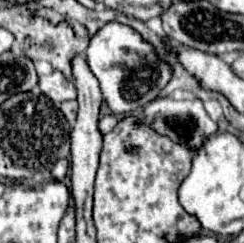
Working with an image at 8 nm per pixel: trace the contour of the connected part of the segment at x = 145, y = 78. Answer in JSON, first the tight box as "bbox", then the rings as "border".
{"bbox":[86,23,172,115],"border":[[[120,23],[104,25],[102,31],[90,39],[86,55],[88,65],[98,79],[102,95],[114,115],[132,115],[140,111],[160,95],[172,77],[170,67],[156,59],[154,47],[148,45],[134,29]]]}

